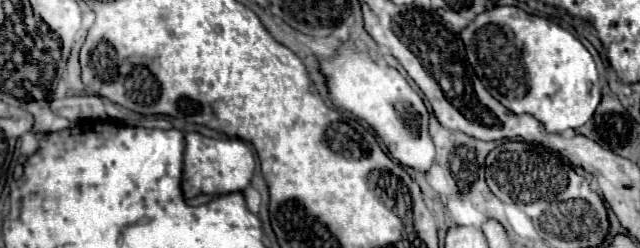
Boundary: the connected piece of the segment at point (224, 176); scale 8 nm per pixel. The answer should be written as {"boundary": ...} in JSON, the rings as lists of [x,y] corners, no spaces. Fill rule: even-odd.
{"boundary":[[[197,132],[185,134],[184,160],[183,160],[183,195],[185,198],[195,198],[203,194],[231,194],[241,192],[249,186],[253,178],[255,158],[246,142],[238,138],[223,137],[213,139],[201,136]]]}

